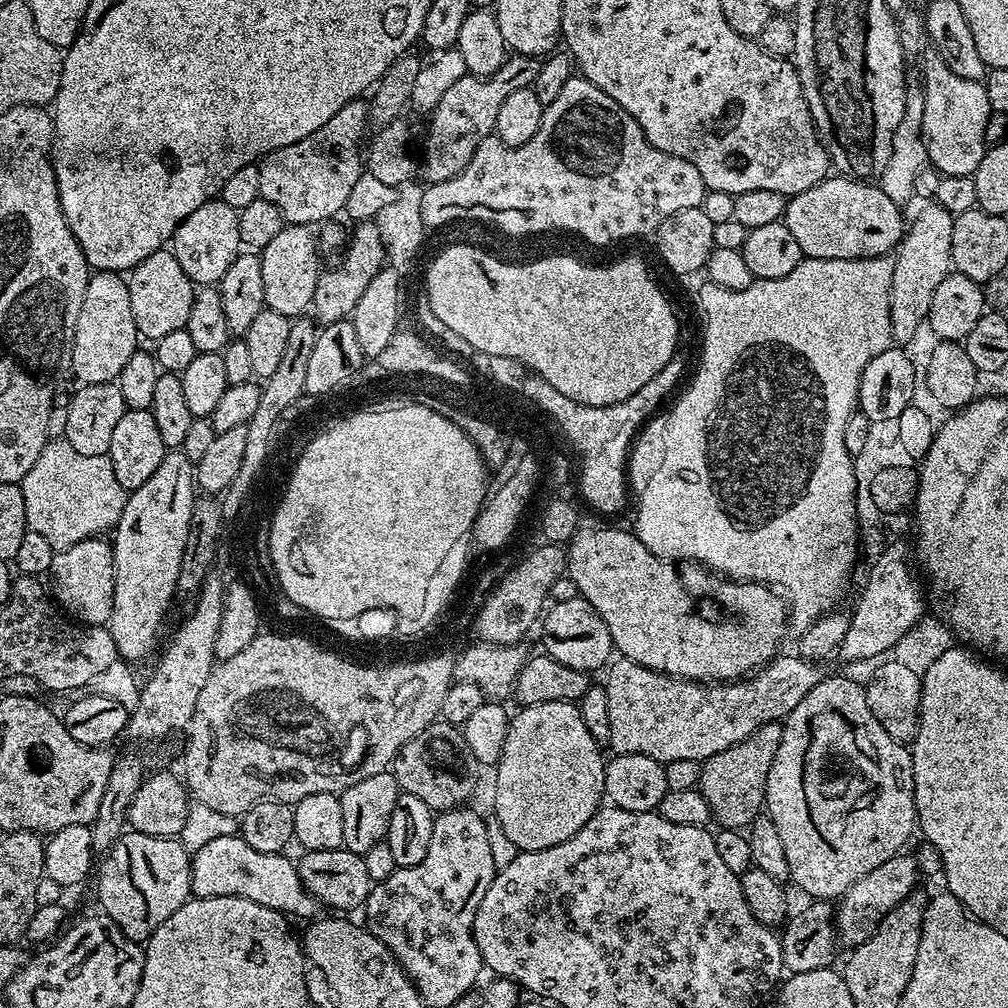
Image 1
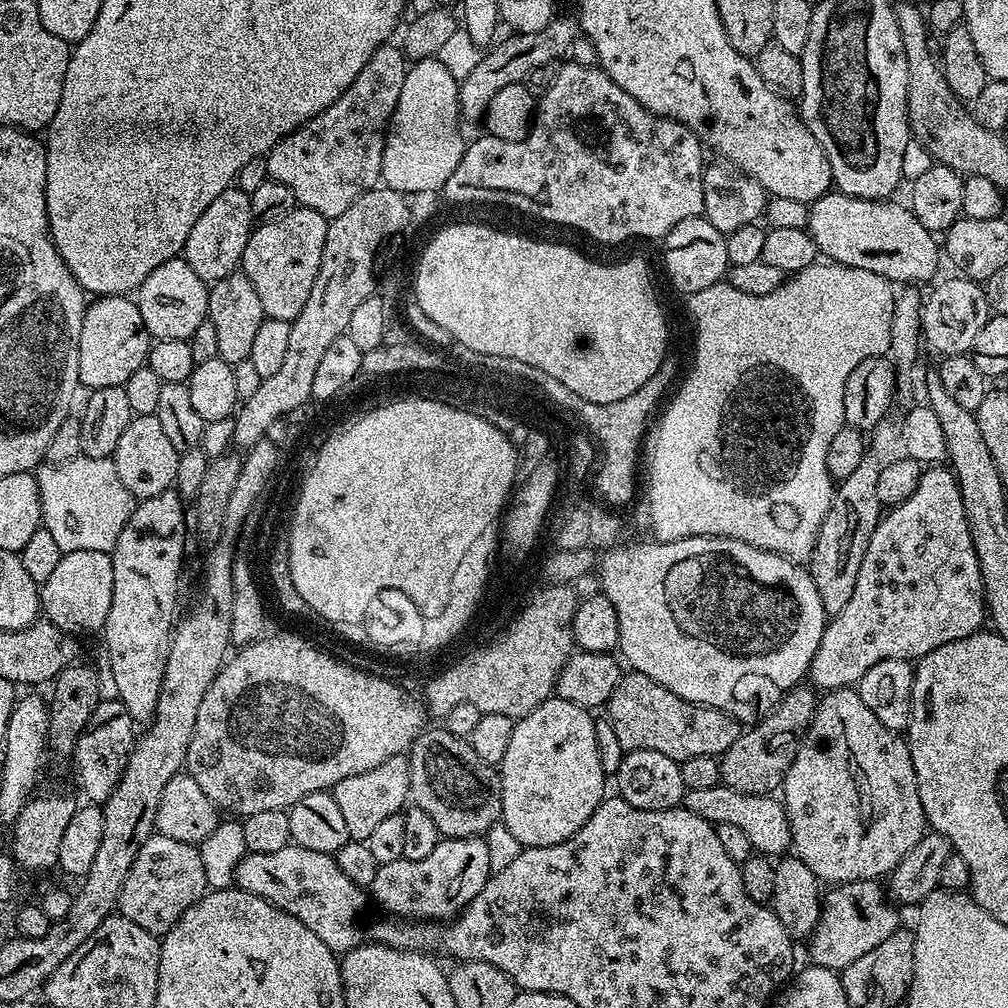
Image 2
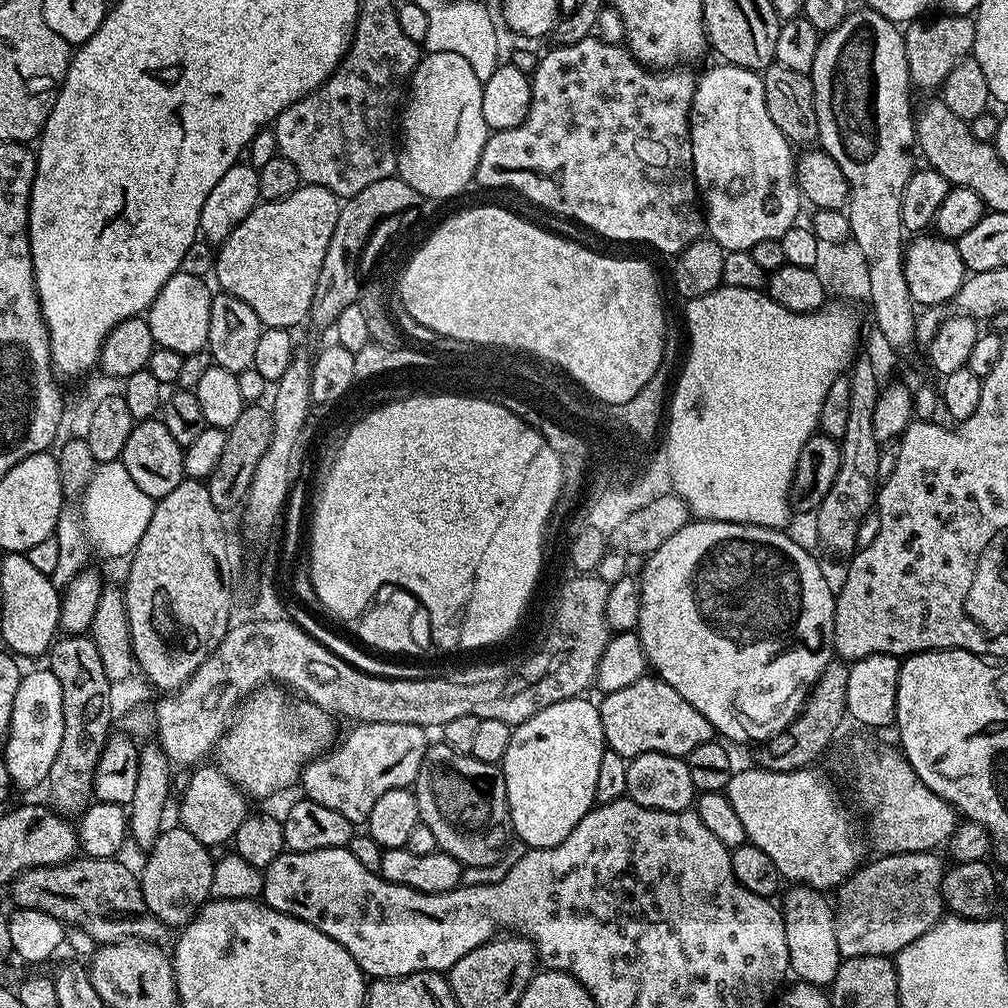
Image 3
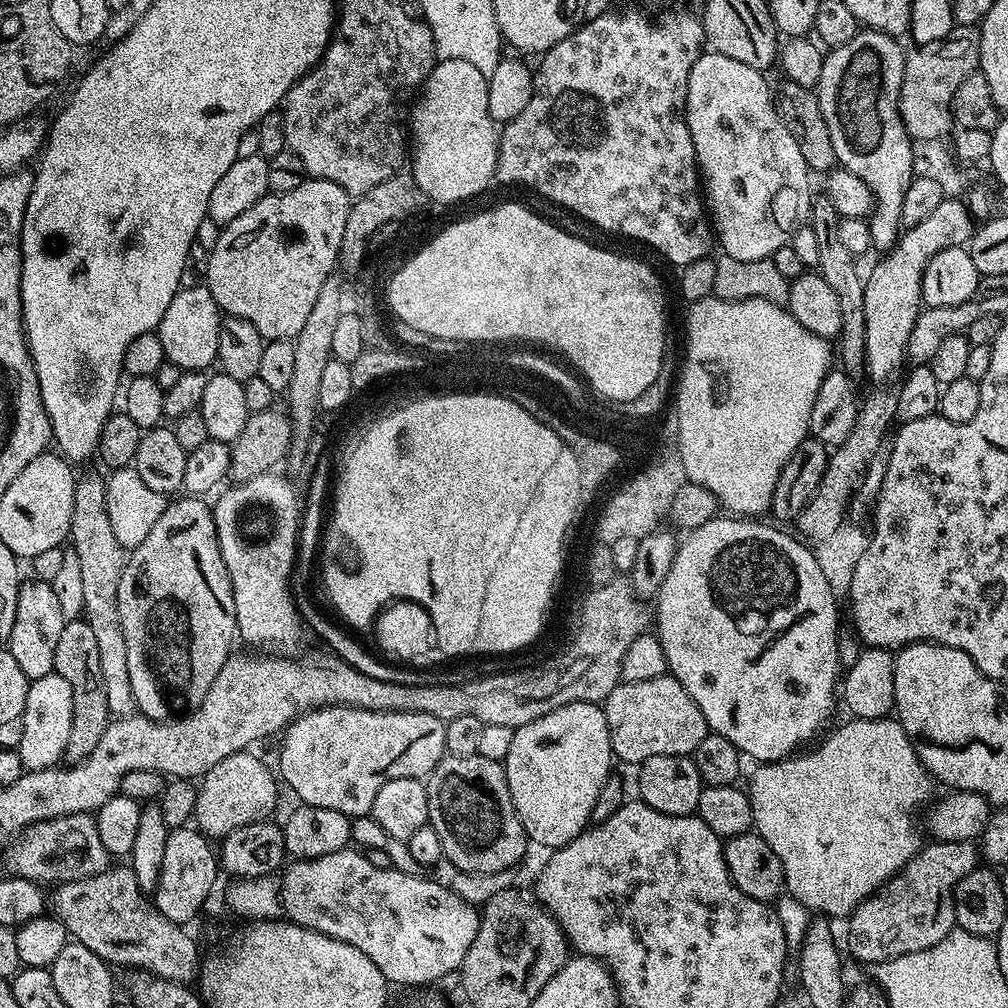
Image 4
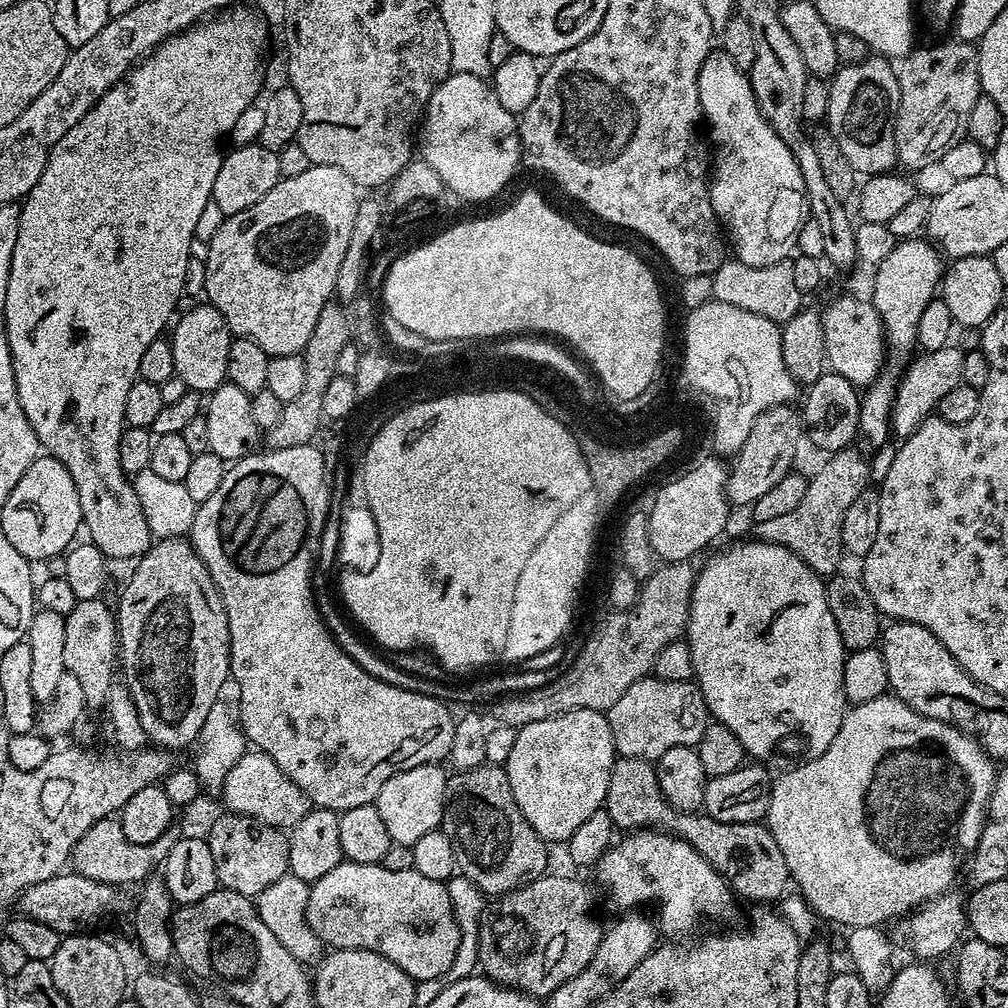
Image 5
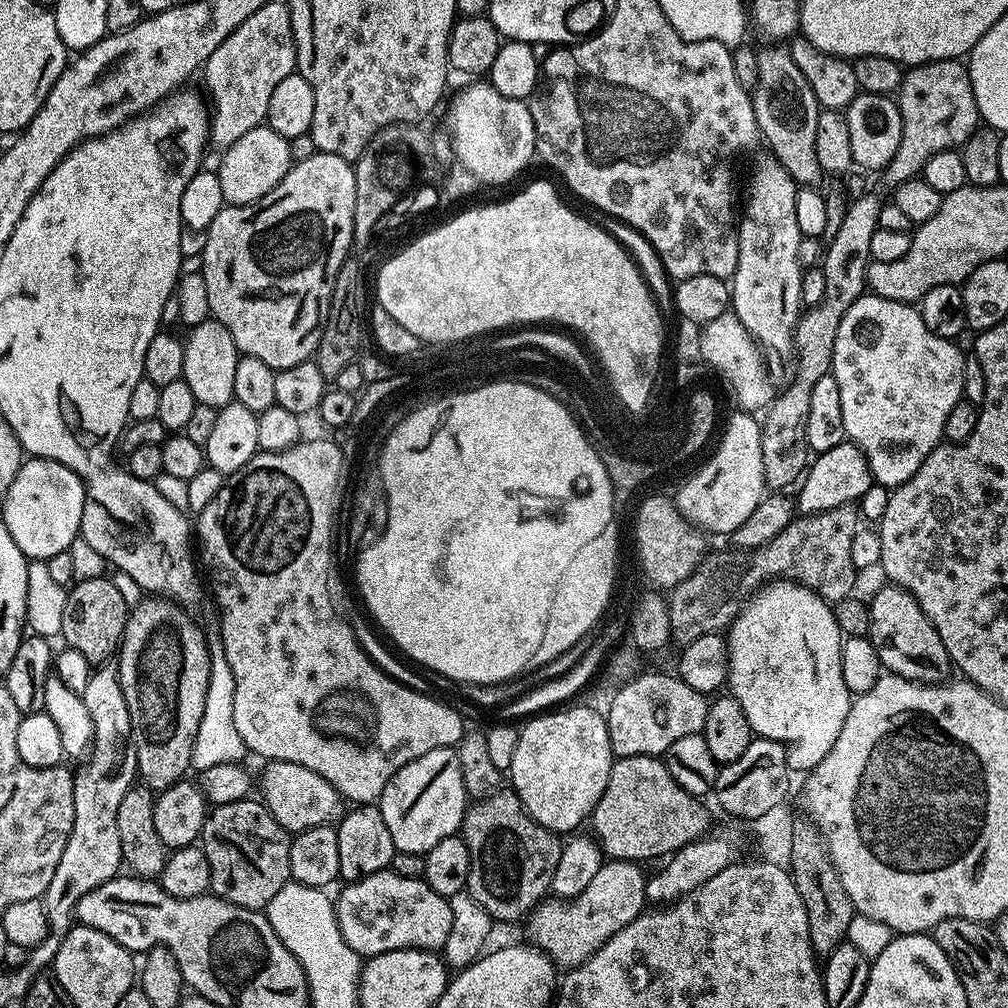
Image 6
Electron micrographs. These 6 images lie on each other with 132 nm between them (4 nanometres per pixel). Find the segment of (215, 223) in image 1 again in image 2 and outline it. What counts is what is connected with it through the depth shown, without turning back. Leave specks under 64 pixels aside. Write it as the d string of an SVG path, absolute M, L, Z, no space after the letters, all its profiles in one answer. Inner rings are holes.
M230 187L218 194L218 198L214 198L214 202L202 210L202 218L194 222L190 238L186 238L182 259L188 263L190 270L194 270L194 274L198 274L198 278L206 282L215 282L233 275L241 267L246 242L253 227L251 195L238 187Z

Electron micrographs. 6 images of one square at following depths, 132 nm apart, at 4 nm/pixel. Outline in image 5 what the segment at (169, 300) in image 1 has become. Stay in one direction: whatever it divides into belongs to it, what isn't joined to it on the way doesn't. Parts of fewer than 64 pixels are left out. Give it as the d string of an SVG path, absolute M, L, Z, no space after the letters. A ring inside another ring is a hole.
M201 302L194 305L189 312L183 312L179 313L178 319L170 328L175 376L182 378L189 390L211 394L219 384L225 383L228 379L228 359L234 337L229 332L222 314L213 304Z

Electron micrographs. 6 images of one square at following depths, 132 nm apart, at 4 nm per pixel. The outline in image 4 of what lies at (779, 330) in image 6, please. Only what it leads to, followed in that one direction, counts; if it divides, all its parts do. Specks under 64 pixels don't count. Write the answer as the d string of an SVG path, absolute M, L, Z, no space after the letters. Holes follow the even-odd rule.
M711 50L701 52L699 58L694 62L694 66L690 70L690 78L688 79L688 93L686 94L686 106L684 107L684 117L688 119L688 129L692 135L694 142L694 154L696 155L696 166L702 181L703 191L706 193L706 204L710 209L710 220L714 225L714 236L721 244L723 255L730 258L738 259L766 259L774 254L774 250L778 250L778 246L789 243L792 239L792 233L801 227L800 220L809 215L813 189L808 189L808 176L810 169L806 164L806 159L802 158L802 153L798 150L798 143L794 142L794 138L790 138L790 130L786 130L786 126L782 126L782 118L776 113L776 100L774 99L774 88L768 85L768 80L763 71L758 68L745 66L743 62L737 62L735 58L726 58L726 54L718 54Z

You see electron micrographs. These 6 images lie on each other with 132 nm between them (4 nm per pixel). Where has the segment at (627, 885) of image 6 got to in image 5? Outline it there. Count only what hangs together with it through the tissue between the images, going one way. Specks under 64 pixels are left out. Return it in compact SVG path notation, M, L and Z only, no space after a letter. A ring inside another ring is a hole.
M545 874L505 896L497 896L485 907L478 930L479 971L502 988L515 988L528 996L546 998L562 982L577 976L592 961L605 929L592 917L592 892L572 876Z

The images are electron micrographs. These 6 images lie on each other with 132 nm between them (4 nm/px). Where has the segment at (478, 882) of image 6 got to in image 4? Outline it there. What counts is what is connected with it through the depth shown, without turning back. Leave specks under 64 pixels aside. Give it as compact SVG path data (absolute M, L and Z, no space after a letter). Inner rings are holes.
M445 755L444 759L438 761L434 770L426 777L426 787L428 790L428 823L432 825L434 834L438 834L438 839L442 841L442 850L444 851L444 860L452 863L451 866L458 872L481 872L490 874L491 872L501 872L507 868L517 867L521 863L520 859L524 856L524 851L530 848L528 835L524 832L522 822L514 810L514 802L510 798L510 786L506 782L503 763L499 760L482 758L481 756L471 756L470 758L458 758L457 756Z

